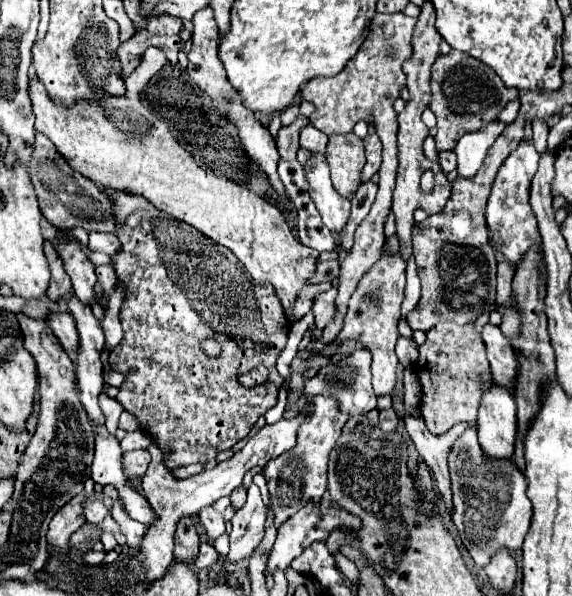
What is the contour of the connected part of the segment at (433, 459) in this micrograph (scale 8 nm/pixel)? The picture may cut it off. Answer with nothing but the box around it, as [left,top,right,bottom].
[404,412,476,516]

